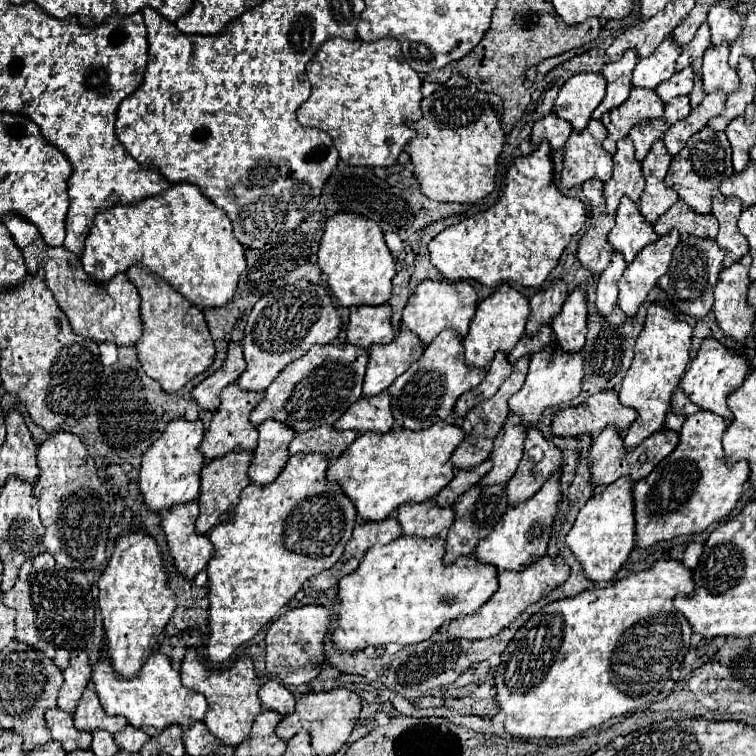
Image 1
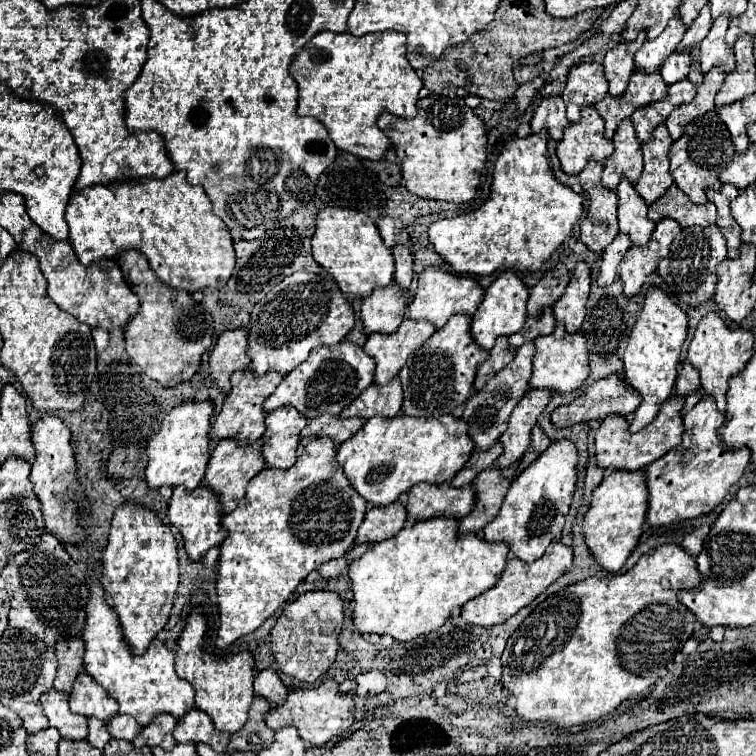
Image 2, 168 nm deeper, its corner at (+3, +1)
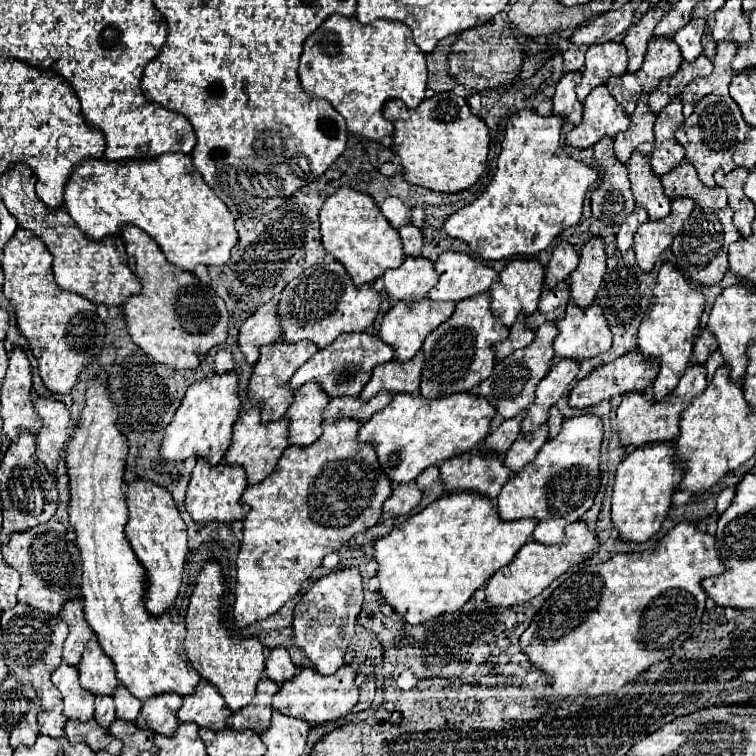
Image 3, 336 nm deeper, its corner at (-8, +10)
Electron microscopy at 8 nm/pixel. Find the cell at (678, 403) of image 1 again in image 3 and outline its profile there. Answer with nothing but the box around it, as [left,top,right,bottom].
[693,329,717,363]

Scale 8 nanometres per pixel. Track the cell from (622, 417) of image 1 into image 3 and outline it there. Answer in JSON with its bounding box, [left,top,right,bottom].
[569,351,659,409]

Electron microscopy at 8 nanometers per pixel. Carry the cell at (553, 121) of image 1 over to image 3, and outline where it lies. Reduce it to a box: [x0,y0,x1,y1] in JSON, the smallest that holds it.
[553,71,581,125]

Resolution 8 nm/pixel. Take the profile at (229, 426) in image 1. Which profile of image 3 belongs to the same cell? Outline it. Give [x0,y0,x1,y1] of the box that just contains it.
[249,341,319,423]

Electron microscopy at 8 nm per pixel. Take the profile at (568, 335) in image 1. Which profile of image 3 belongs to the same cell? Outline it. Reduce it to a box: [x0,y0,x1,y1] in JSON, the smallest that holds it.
[569,237,605,307]

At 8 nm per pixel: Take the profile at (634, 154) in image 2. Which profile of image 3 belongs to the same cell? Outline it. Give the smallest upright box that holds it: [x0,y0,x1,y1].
[615,93,655,161]

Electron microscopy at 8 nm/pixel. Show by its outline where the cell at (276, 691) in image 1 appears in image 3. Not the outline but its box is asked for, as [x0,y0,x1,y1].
[265,647,295,685]

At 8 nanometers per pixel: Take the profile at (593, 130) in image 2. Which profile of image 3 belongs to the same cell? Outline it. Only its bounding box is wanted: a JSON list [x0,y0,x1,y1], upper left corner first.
[565,85,629,149]

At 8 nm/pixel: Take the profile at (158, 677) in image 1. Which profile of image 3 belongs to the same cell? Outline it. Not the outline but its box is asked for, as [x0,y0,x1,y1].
[65,373,199,701]

